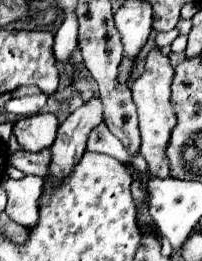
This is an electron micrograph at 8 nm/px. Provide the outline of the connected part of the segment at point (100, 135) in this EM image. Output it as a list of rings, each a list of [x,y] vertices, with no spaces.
[[[100,124],[100,128],[94,128],[94,132],[90,134],[88,150],[110,154],[110,156],[118,158],[120,162],[126,162],[126,158],[130,158],[130,152],[120,144],[120,140],[104,124]]]

